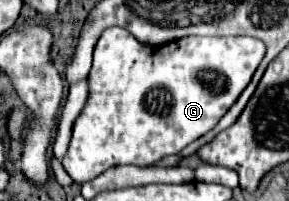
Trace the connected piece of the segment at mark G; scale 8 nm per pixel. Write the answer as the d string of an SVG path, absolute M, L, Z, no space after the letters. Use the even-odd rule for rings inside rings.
M109 27L107 31L103 31L103 35L99 37L95 51L93 51L93 67L89 71L89 97L85 107L81 109L79 117L73 123L73 135L71 135L71 143L69 149L63 157L63 167L69 173L75 183L82 184L97 177L99 173L103 173L103 167L115 167L115 165L151 165L159 159L163 159L165 155L173 155L177 151L181 151L185 145L189 145L191 141L195 141L199 135L207 133L209 129L213 129L217 125L217 121L227 113L227 109L237 101L237 97L241 95L241 91L249 85L255 69L259 67L261 59L265 55L265 43L255 39L255 37L183 37L177 41L171 41L167 45L161 47L153 47L153 45L143 45L139 43L127 29L123 27Z

